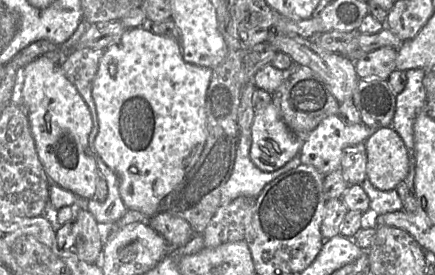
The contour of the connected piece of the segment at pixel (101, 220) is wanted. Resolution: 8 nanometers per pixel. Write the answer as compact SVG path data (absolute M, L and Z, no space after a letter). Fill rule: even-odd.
M95 149L90 150L89 154L95 159L101 175L106 180L108 194L103 201L95 198L88 199L88 211L98 224L114 223L128 210L119 193L119 179L99 157Z

